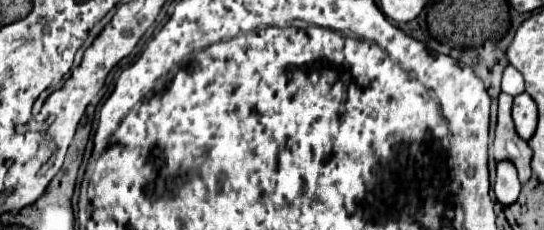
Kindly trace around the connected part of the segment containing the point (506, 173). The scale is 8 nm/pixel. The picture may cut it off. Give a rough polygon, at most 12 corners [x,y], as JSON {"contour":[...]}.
{"contour":[[498,163],[494,193],[502,205],[518,199],[514,163]]}

